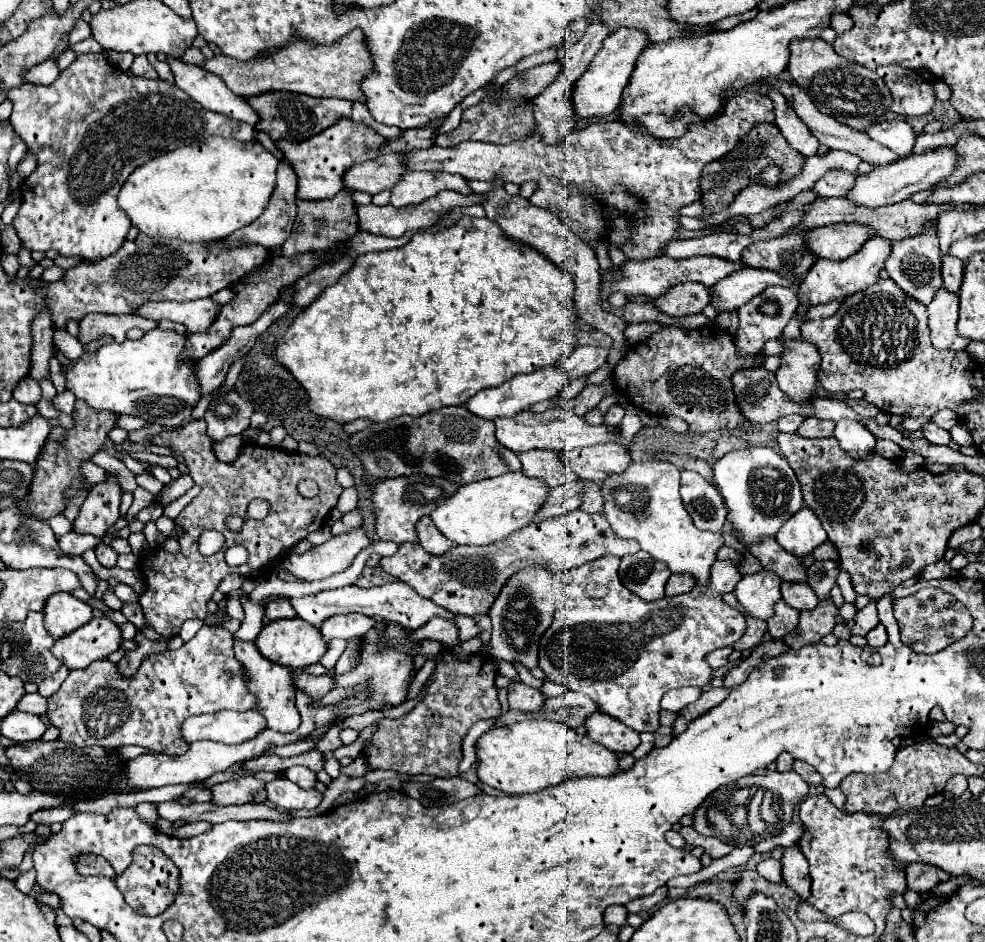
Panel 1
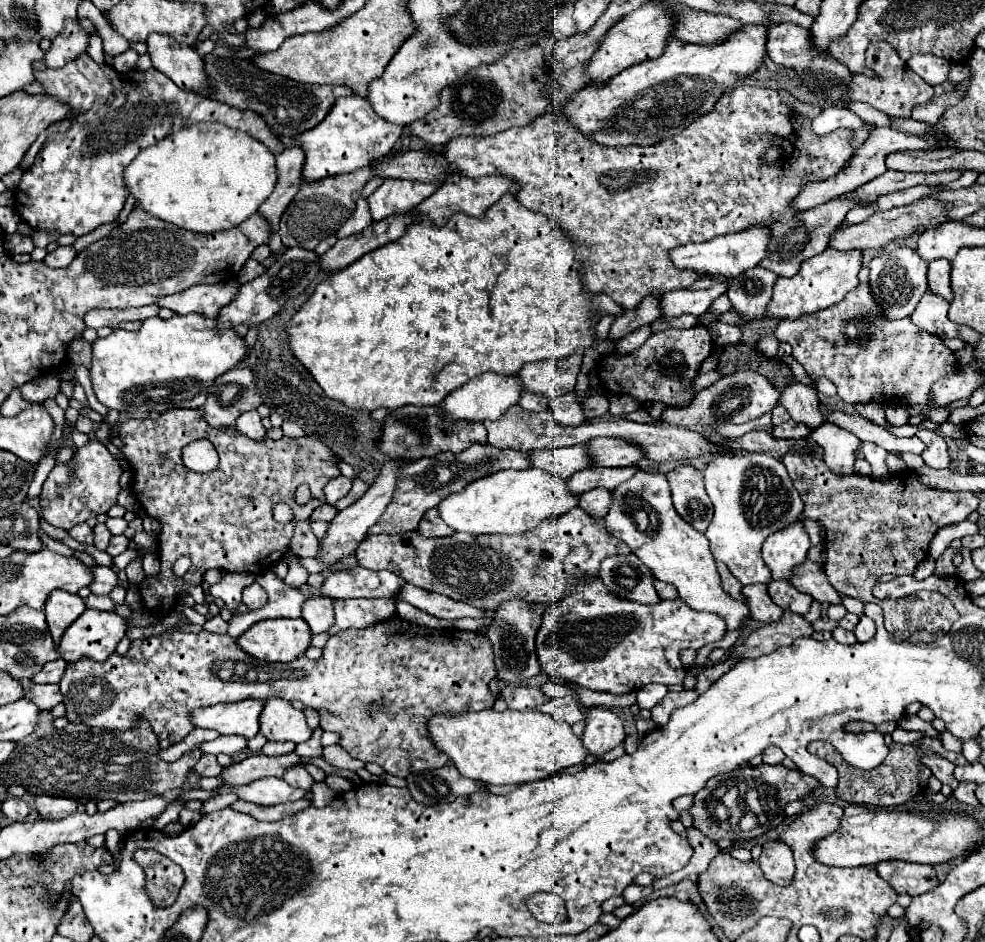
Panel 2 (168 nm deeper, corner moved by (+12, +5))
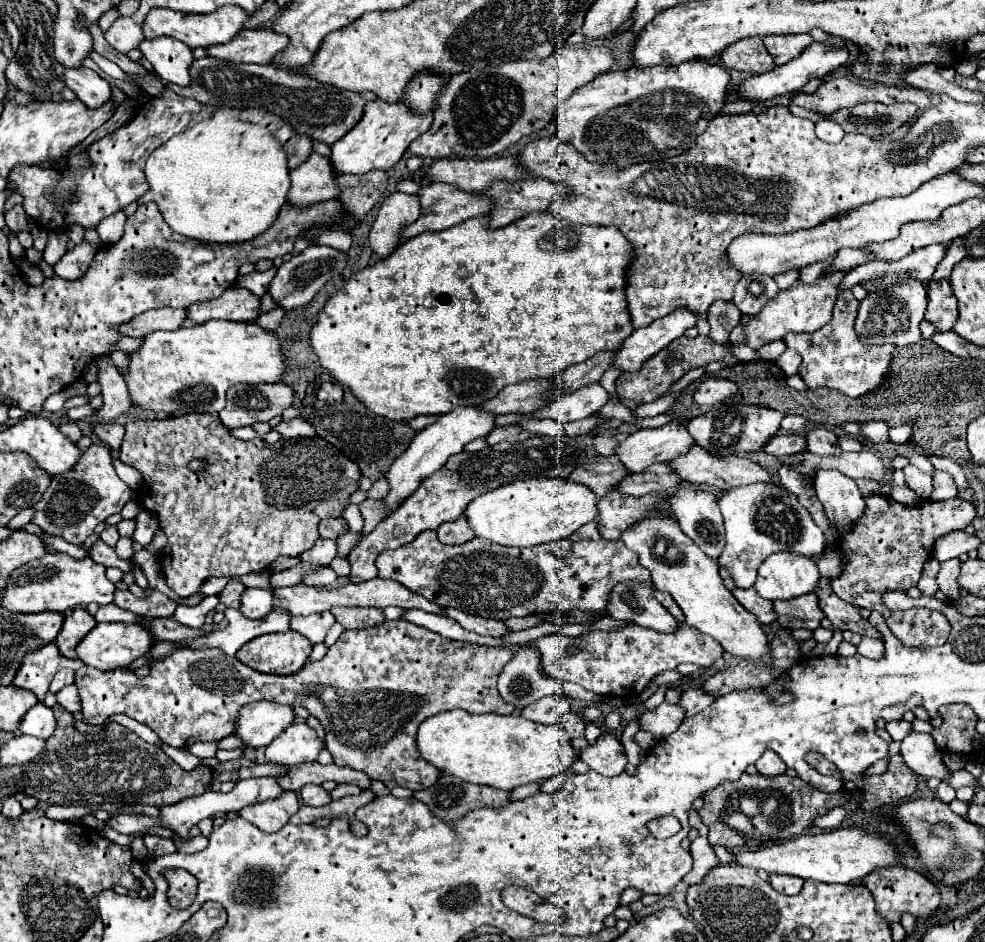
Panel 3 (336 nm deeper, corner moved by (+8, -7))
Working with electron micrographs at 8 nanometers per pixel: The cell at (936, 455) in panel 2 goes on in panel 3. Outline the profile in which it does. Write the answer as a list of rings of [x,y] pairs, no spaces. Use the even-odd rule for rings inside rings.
[[[937,471],[933,475],[933,493],[931,493],[931,501],[945,501],[945,499],[953,499],[957,497],[957,487],[955,481],[949,473]]]

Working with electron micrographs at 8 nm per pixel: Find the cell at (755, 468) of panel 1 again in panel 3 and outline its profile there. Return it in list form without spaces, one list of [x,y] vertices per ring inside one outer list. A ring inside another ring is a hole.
[[[771,483],[737,487],[719,497],[719,507],[725,519],[725,535],[727,535],[727,545],[723,555],[719,557],[719,565],[731,571],[735,585],[741,589],[753,587],[757,579],[757,567],[771,553],[789,551],[813,559],[821,557],[827,549],[823,531],[807,515],[805,507],[801,507],[797,497],[785,491],[785,487]]]

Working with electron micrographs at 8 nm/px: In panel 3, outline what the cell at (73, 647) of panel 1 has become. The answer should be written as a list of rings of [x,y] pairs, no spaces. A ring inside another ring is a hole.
[[[97,623],[93,631],[79,643],[77,655],[85,665],[99,667],[103,671],[115,667],[127,667],[135,659],[143,657],[153,645],[153,637],[139,623]]]

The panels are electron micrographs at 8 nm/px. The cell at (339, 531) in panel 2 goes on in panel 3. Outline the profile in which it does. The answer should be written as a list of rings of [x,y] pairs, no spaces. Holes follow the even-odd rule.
[[[457,407],[457,411],[441,415],[433,425],[419,431],[413,437],[413,443],[407,447],[407,451],[401,457],[397,457],[389,469],[387,477],[389,477],[391,491],[385,497],[387,507],[391,511],[395,511],[397,505],[403,503],[419,487],[419,483],[425,477],[429,477],[431,473],[441,469],[441,465],[451,455],[461,453],[463,445],[467,445],[469,441],[473,441],[477,437],[485,437],[493,429],[493,421],[495,421],[495,415],[481,415],[481,407]]]

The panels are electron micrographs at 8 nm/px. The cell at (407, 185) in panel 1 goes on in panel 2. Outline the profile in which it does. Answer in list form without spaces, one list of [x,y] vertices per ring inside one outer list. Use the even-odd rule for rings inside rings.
[[[385,179],[383,185],[367,199],[373,221],[381,221],[393,213],[411,211],[437,191],[437,187],[437,183],[421,183],[413,179]]]

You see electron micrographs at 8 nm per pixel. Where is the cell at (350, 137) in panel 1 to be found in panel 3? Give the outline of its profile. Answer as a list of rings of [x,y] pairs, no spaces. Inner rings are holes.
[[[375,99],[375,101],[367,103],[361,123],[357,123],[357,127],[353,127],[353,131],[349,131],[349,135],[345,135],[343,139],[339,139],[337,143],[331,145],[329,159],[333,163],[333,169],[339,175],[345,175],[345,173],[363,175],[373,169],[389,171],[401,159],[401,155],[411,145],[411,141],[415,141],[419,135],[427,133],[431,129],[431,125],[433,125],[433,111],[421,115],[421,113],[415,113],[405,103],[387,103],[387,101]]]

